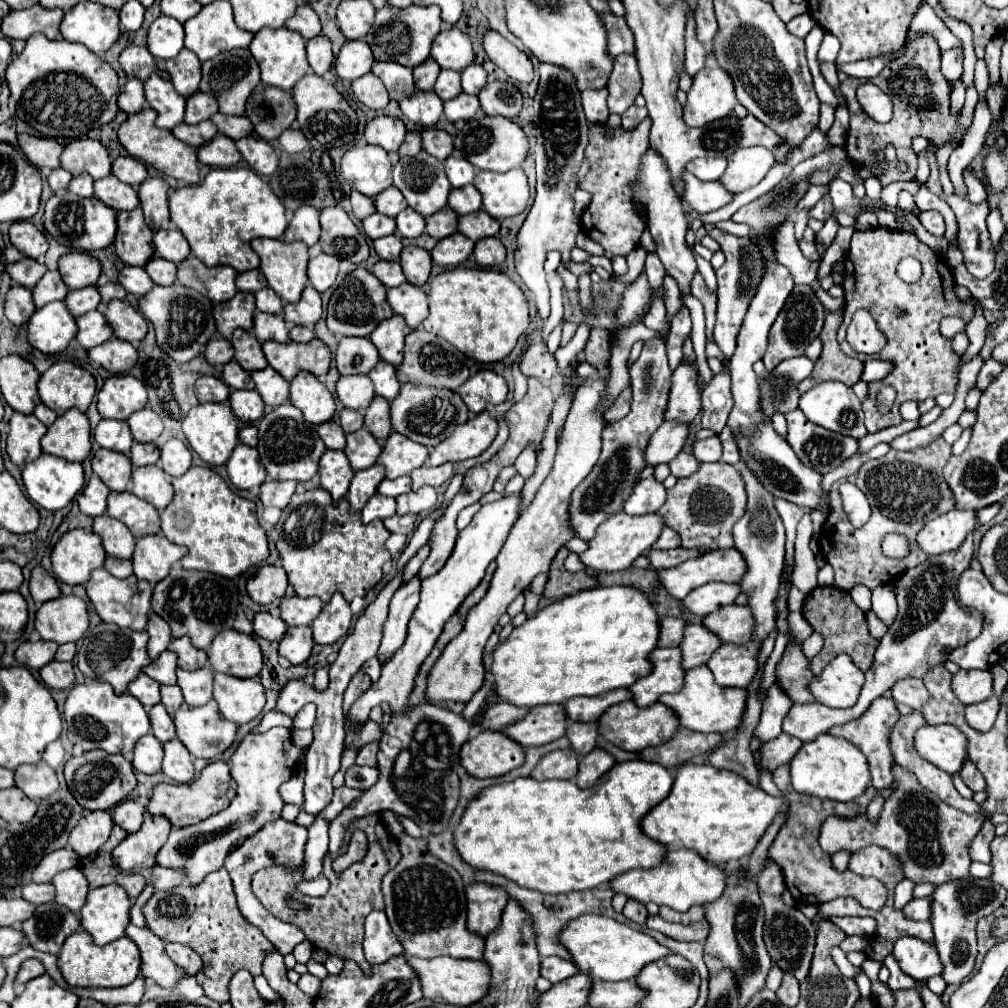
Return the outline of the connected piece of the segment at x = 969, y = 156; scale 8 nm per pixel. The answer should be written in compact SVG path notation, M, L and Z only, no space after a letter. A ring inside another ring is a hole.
M979 103L975 109L973 125L965 133L961 145L949 157L949 177L951 183L957 187L957 191L967 191L967 187L963 187L963 169L981 153L989 131L989 123L991 123L989 107L987 103Z

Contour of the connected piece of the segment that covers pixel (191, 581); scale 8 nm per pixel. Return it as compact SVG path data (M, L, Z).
M179 565L155 585L151 599L153 611L169 623L171 637L177 639L187 635L199 649L207 649L219 631L233 627L237 605L237 587L231 579L205 571L187 571Z

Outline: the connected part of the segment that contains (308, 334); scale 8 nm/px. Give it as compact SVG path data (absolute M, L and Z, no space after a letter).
M293 325L293 327L291 327L291 331L289 331L289 339L291 339L291 341L307 343L307 341L311 341L313 337L315 337L315 335L313 335L313 331L311 331L311 329L307 329L307 327Z

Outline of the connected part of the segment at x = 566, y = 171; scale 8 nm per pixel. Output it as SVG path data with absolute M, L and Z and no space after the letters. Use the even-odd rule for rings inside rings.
M541 63L539 87L533 103L533 123L537 127L537 145L533 149L537 165L537 195L535 203L517 235L515 267L529 291L535 295L541 319L549 317L549 287L545 281L543 259L545 253L557 249L561 253L575 247L575 237L581 233L579 219L573 215L573 193L577 189L577 171L587 147L587 119L583 115L579 89L569 69Z

